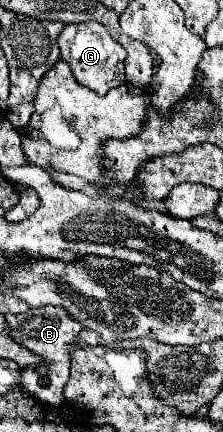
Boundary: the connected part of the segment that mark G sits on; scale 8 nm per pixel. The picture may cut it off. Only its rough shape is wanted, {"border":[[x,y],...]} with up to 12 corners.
{"border":[[96,21],[60,33],[60,59],[104,95],[126,83],[126,51]]}

